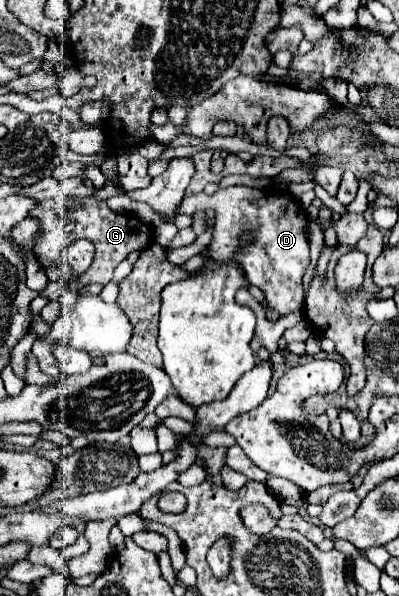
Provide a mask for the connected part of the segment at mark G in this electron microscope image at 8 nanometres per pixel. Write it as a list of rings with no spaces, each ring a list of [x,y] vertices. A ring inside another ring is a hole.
[[[83,198],[83,206],[75,210],[65,210],[65,200],[53,202],[45,200],[41,202],[31,216],[37,216],[41,222],[41,232],[37,234],[37,244],[35,244],[35,256],[37,262],[43,266],[45,274],[49,280],[65,280],[67,288],[77,292],[81,286],[87,284],[107,284],[111,282],[115,266],[119,266],[131,252],[143,252],[153,244],[153,228],[145,224],[135,212],[113,212],[107,208],[103,200],[93,200],[93,198]],[[89,212],[89,218],[87,218]],[[85,238],[95,244],[95,260],[91,268],[81,274],[81,276],[71,276],[71,268],[65,266],[61,250],[67,248],[71,242]]]

